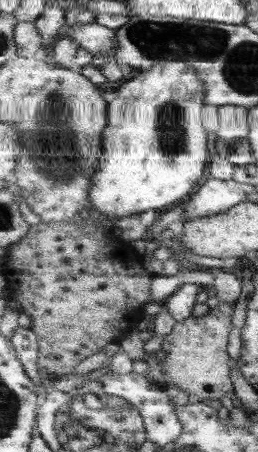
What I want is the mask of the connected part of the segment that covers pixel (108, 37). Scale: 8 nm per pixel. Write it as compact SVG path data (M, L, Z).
M95 21L72 26L66 24L64 31L92 55L101 54L109 58L109 52L117 45L116 29L101 26Z

